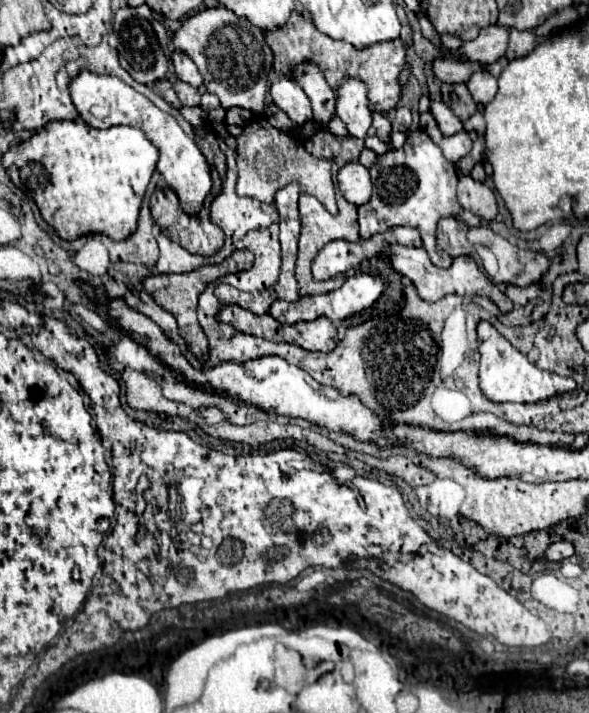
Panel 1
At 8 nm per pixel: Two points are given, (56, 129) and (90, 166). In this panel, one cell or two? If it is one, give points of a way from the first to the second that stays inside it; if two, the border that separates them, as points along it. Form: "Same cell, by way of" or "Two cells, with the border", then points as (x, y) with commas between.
Same cell, by way of (75, 138), (87, 156)

